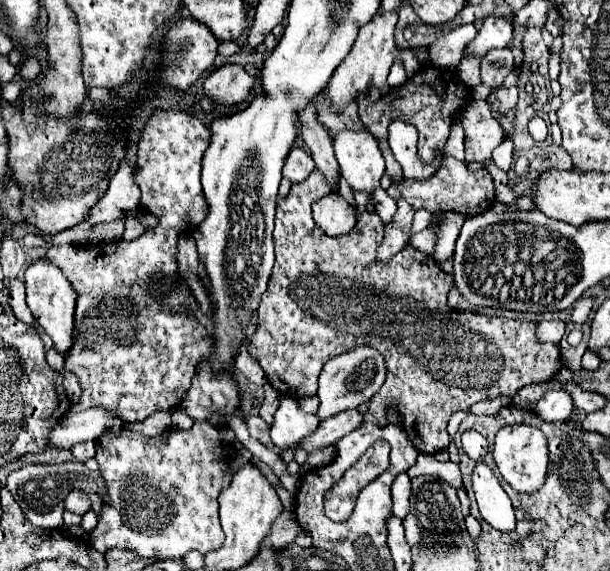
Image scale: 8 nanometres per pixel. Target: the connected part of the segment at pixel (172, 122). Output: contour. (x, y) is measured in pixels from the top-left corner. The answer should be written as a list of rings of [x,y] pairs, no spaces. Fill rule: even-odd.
[[[156,110],[146,128],[142,130],[142,136],[140,136],[140,142],[138,142],[138,152],[136,152],[136,184],[142,192],[140,196],[140,208],[146,208],[146,212],[154,214],[158,218],[158,226],[152,228],[152,230],[146,230],[144,234],[140,234],[136,240],[132,242],[124,242],[124,240],[118,240],[114,242],[108,242],[108,244],[90,244],[88,248],[74,248],[72,244],[62,244],[62,246],[52,246],[48,252],[46,252],[46,258],[56,264],[64,274],[66,278],[72,282],[74,286],[74,292],[78,294],[78,300],[76,300],[76,336],[74,336],[74,346],[70,350],[70,354],[66,356],[66,368],[70,372],[74,372],[80,380],[80,386],[82,386],[82,398],[80,402],[76,404],[76,412],[82,412],[82,410],[88,410],[88,408],[104,408],[106,412],[112,412],[112,414],[120,414],[120,418],[128,420],[128,422],[140,422],[144,418],[148,418],[152,412],[156,410],[172,410],[174,406],[178,406],[178,402],[184,398],[184,394],[188,392],[190,384],[192,384],[192,378],[196,374],[196,366],[202,358],[210,358],[212,354],[212,348],[214,348],[214,338],[208,336],[206,328],[202,328],[202,324],[198,320],[190,320],[186,318],[184,314],[174,314],[170,310],[166,310],[160,302],[154,302],[152,298],[148,298],[142,288],[146,288],[146,282],[150,282],[154,278],[156,272],[166,272],[168,276],[174,276],[176,274],[176,252],[178,252],[178,238],[180,234],[192,233],[202,222],[202,218],[206,218],[206,198],[202,194],[202,184],[200,184],[200,160],[202,160],[202,154],[204,150],[208,148],[208,142],[210,142],[210,132],[208,128],[198,120],[194,118],[194,114],[188,114],[186,110]]]

